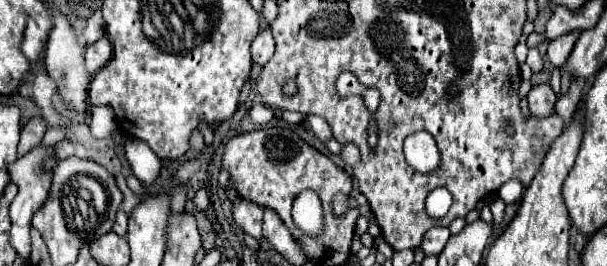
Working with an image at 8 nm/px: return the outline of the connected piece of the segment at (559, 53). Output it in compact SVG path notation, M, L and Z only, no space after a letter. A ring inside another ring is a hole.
M574 30L574 32L568 32L560 38L554 38L552 42L548 42L548 60L554 64L554 66L564 66L574 44L576 44L576 38L580 36L580 30Z

